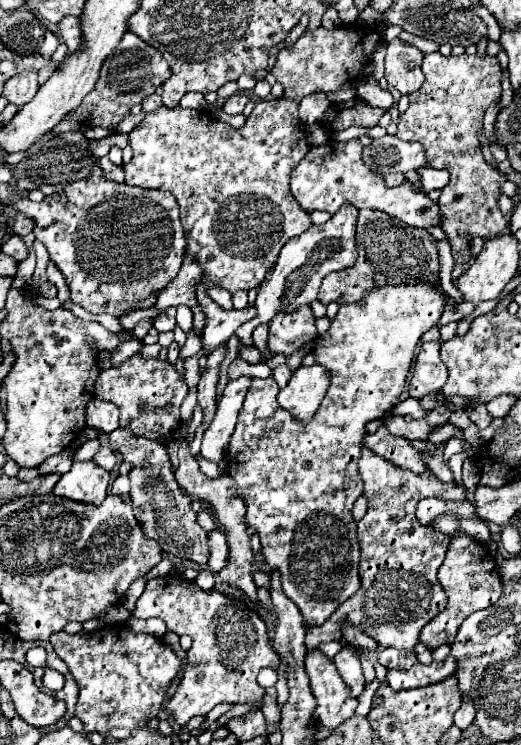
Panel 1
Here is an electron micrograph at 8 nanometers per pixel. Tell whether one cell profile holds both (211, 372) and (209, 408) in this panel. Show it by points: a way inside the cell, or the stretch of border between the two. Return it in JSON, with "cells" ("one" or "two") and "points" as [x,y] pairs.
{"cells":"one","points":[[208,390]]}

